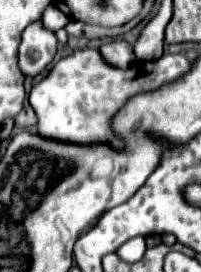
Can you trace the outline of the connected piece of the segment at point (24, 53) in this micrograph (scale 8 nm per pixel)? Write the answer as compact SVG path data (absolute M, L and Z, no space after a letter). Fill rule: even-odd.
M42 20L30 24L22 34L20 70L26 76L38 76L54 60L56 54L56 36L40 22Z

